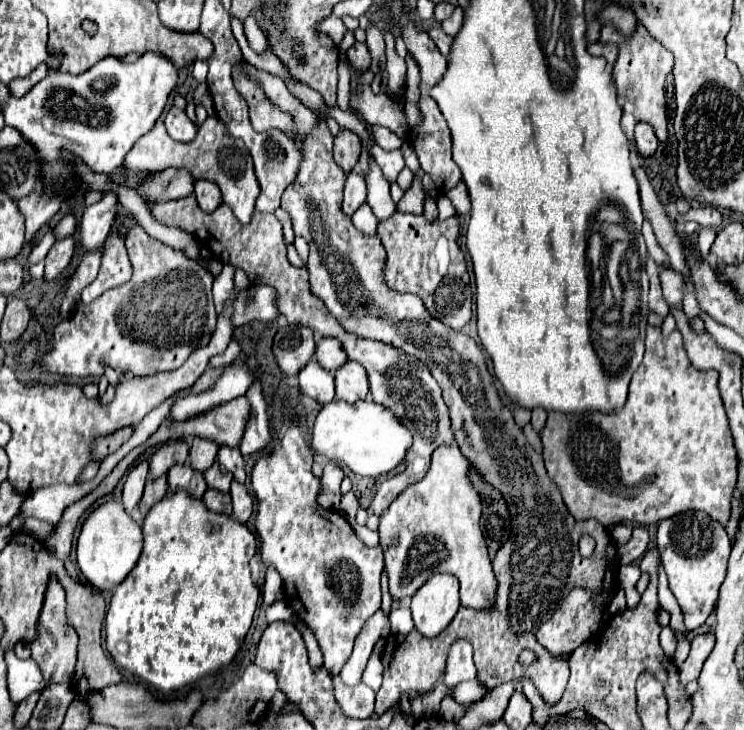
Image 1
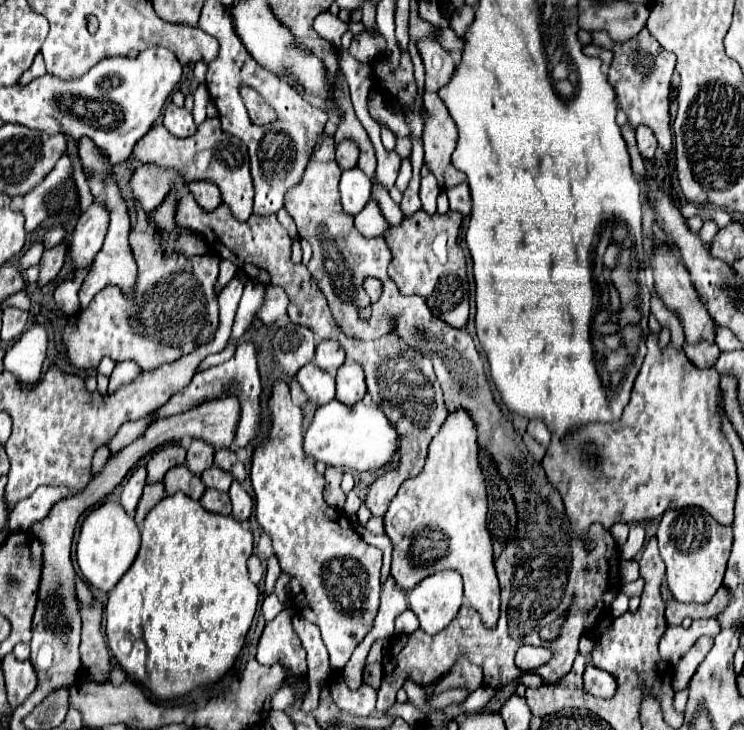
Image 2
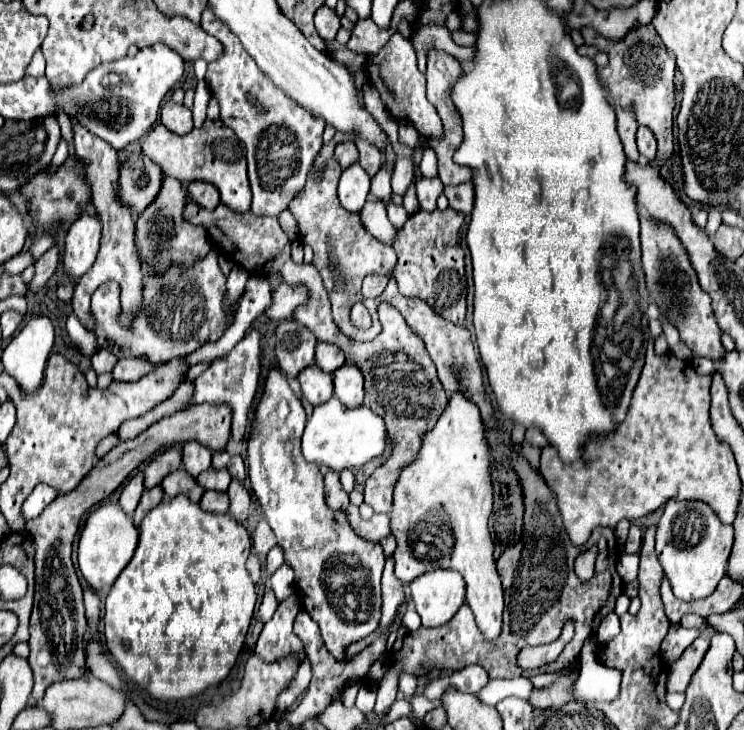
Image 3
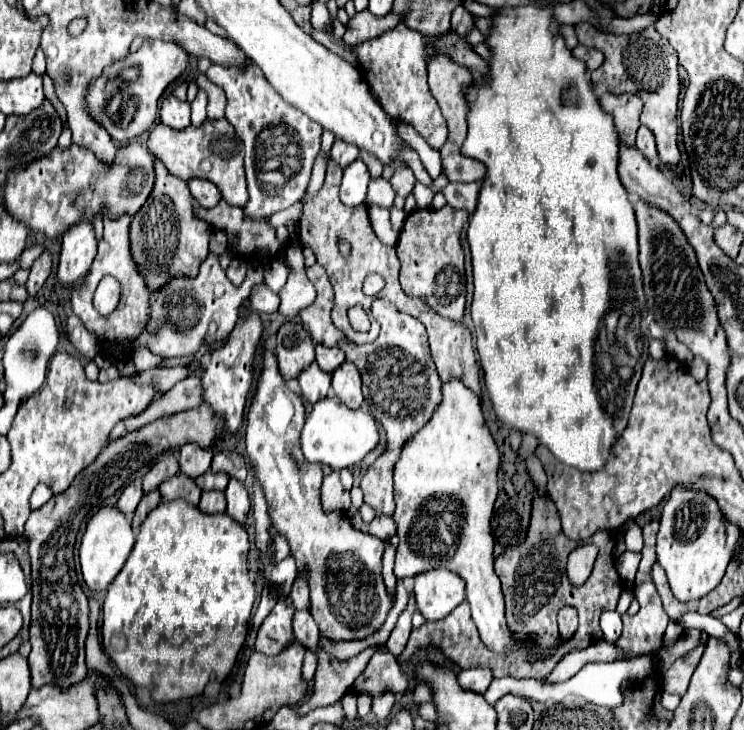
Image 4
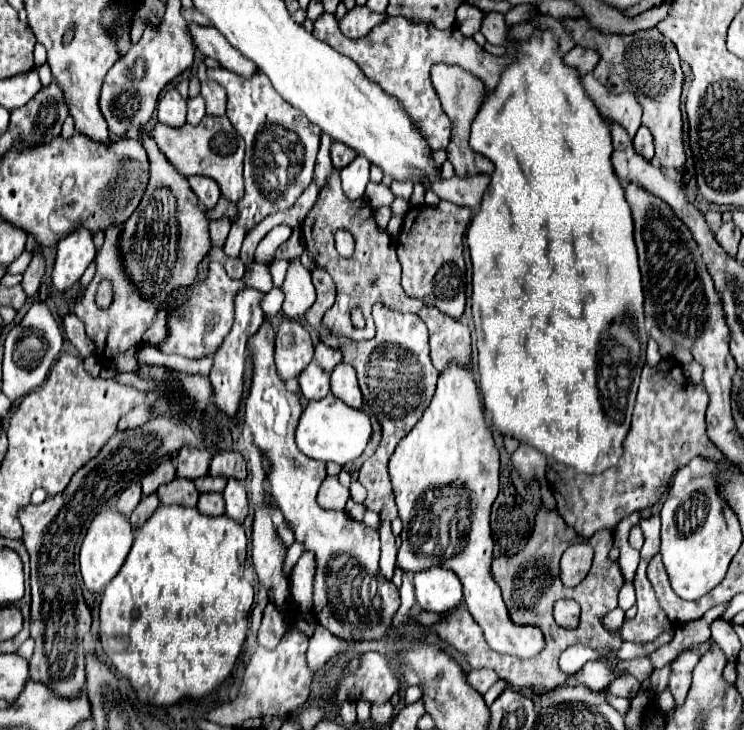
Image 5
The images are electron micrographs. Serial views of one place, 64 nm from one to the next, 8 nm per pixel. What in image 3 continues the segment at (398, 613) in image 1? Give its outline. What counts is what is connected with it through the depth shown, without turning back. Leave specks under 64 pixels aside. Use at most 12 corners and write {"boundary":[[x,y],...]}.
{"boundary":[[414,606],[402,618],[410,632],[420,628],[420,616],[416,614]]}

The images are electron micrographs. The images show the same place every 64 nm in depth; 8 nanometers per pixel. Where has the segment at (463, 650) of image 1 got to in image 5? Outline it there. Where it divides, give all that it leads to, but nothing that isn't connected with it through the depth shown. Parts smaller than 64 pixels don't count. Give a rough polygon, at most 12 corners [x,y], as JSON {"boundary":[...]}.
{"boundary":[[490,668],[470,670],[470,682],[480,694],[490,690],[498,674]]}

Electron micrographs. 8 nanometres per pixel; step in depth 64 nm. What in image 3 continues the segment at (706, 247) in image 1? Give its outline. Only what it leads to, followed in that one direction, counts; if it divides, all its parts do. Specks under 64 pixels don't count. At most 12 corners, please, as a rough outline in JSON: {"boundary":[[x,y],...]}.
{"boundary":[[708,210],[705,232],[714,235],[721,224],[721,212]]}

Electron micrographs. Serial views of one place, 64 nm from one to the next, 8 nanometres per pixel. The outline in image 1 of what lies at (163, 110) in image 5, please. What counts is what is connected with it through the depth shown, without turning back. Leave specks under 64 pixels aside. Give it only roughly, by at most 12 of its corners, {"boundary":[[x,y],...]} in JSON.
{"boundary":[[172,106],[164,118],[168,134],[178,142],[196,136],[194,122]]}

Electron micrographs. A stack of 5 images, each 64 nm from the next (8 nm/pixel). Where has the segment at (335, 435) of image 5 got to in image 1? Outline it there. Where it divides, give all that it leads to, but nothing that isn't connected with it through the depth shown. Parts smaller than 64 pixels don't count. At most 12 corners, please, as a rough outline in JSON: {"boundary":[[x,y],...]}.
{"boundary":[[330,402],[310,446],[354,474],[404,460],[410,434],[384,406]]}

